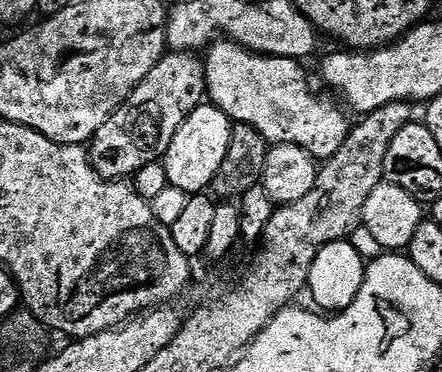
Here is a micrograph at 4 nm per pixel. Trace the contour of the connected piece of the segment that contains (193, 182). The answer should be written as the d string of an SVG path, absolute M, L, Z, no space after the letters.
M202 102L196 110L179 126L175 138L171 138L171 146L166 150L163 163L167 170L170 185L190 194L201 194L210 183L216 181L219 166L223 166L223 158L227 158L227 150L231 146L234 121L228 114L212 102Z

